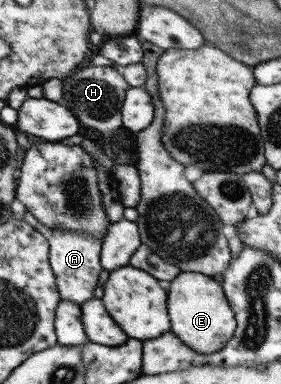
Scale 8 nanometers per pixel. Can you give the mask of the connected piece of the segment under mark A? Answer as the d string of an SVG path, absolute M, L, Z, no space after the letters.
M24 213L24 219L30 226L46 237L50 244L49 262L57 277L57 288L62 300L73 301L79 306L94 298L94 290L98 285L98 276L103 269L99 260L103 239L96 235L86 235L86 232L74 230L50 229L40 223L32 213Z

